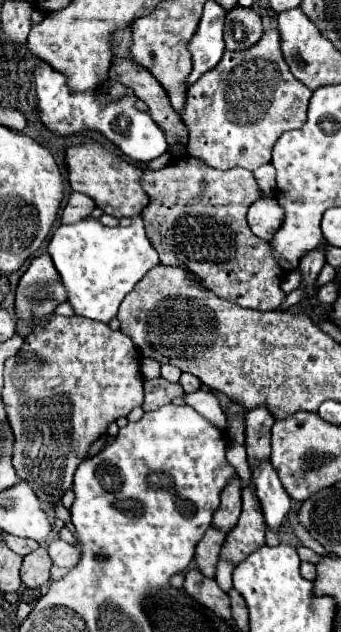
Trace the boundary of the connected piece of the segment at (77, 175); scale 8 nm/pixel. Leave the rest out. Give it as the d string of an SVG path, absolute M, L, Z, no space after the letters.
M83 143L67 149L67 165L69 165L69 183L73 191L89 195L99 209L121 219L121 217L137 217L149 203L147 193L143 191L139 177L147 169L163 169L171 161L171 153L163 153L159 159L147 163L143 169L129 165L127 161L115 157L99 143Z

